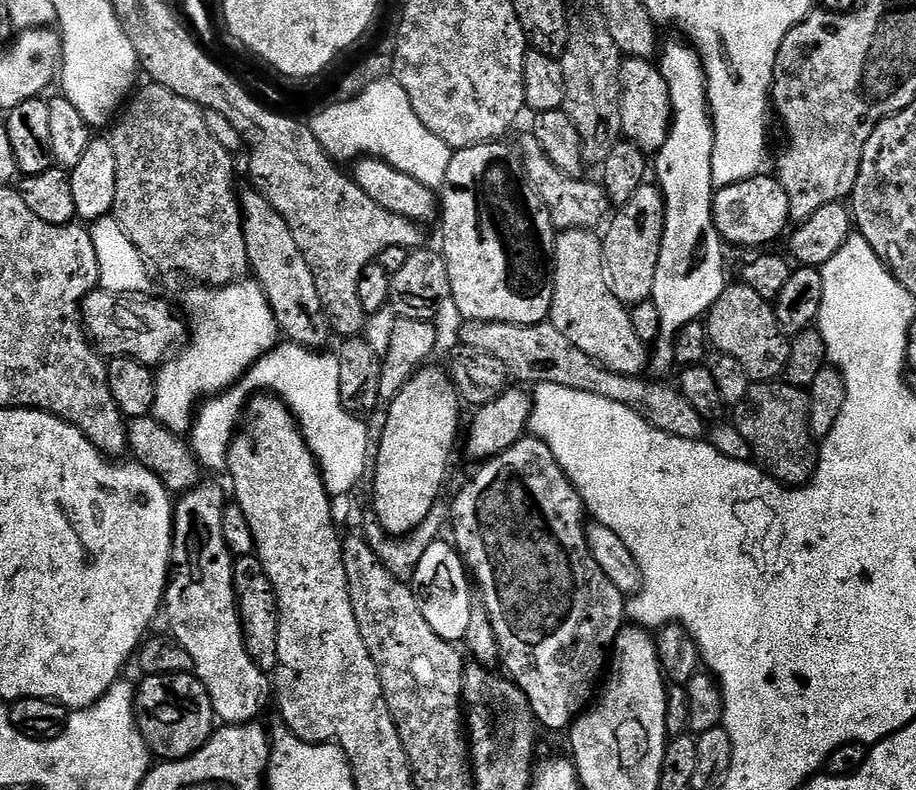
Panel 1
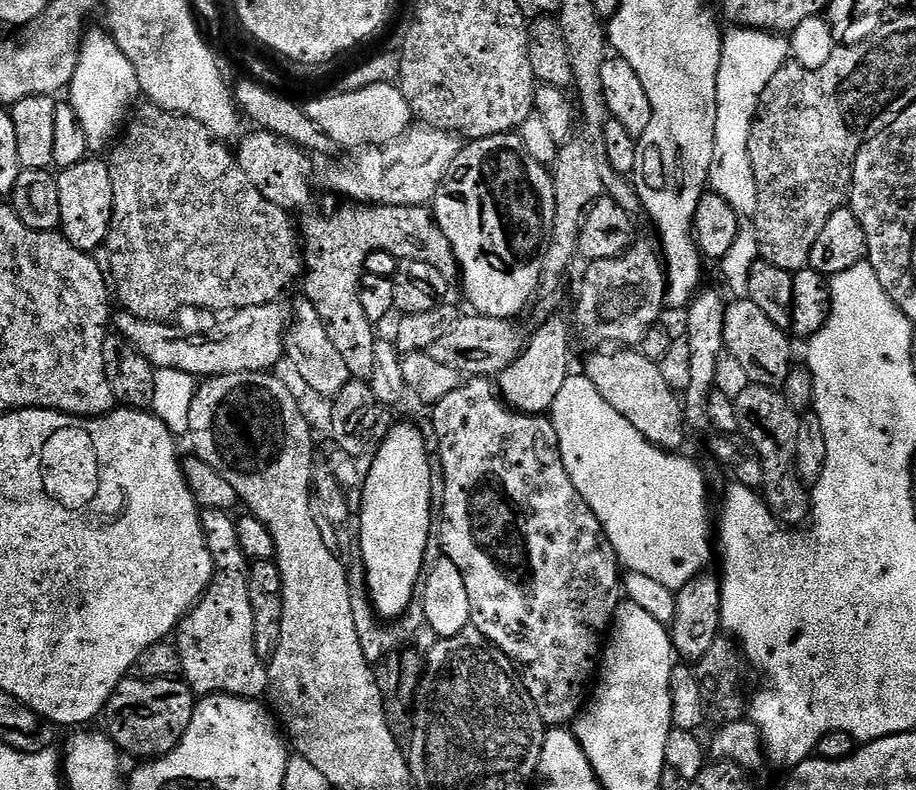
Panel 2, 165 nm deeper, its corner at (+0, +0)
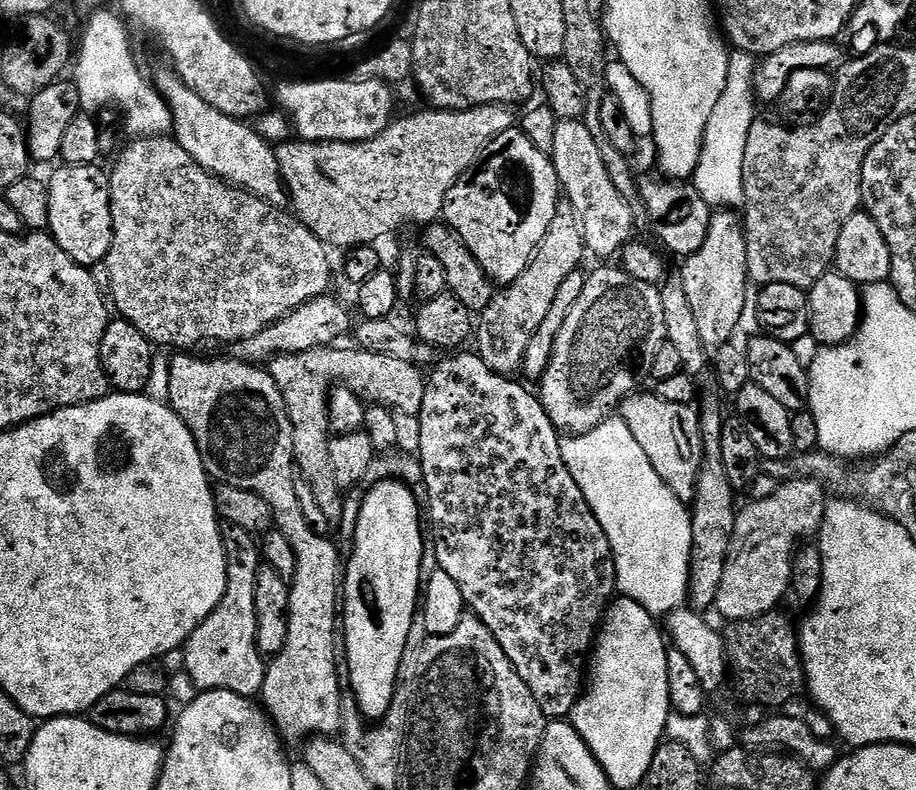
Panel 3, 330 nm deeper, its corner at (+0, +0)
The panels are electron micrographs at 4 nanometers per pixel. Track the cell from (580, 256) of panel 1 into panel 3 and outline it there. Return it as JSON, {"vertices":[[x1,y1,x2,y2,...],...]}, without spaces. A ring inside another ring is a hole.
{"vertices":[[637,390,620,403,619,419,630,426,630,434,638,441,638,446,650,458,654,474,670,486,670,490,680,500,691,502,696,496,696,483,704,457,704,443,700,429,699,411,691,404,666,402,656,396,655,391]]}

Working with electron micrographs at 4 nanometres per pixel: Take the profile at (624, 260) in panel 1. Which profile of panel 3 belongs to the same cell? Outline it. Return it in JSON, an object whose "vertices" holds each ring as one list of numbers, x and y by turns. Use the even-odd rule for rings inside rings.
{"vertices":[[619,266,589,271,582,286,582,295,574,306,570,306,566,322,562,322,558,338,554,338,550,364,538,381,540,405,556,431,568,436,581,436,609,419,619,409,620,403,641,387,640,375,651,369,658,346,665,342,666,318,662,318,662,298,657,285,642,282,626,274]]}

